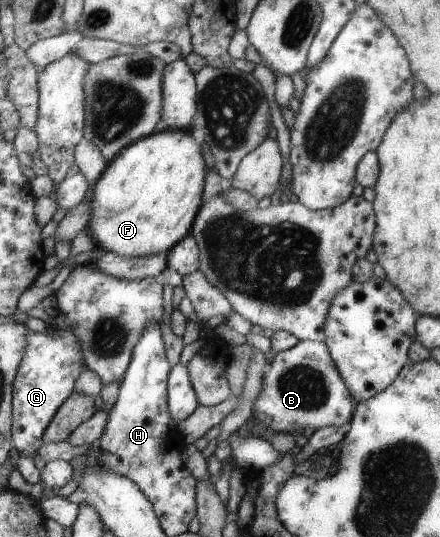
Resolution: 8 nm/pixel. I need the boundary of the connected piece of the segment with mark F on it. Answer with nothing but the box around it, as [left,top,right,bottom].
[86,130,206,258]

